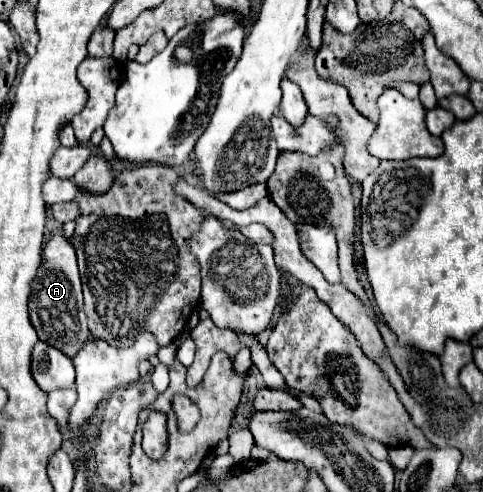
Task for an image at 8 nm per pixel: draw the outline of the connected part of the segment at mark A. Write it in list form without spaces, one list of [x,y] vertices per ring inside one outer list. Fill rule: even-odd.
[[[53,236],[43,248],[43,262],[39,266],[37,278],[33,280],[29,298],[29,314],[39,340],[61,350],[69,358],[75,358],[77,350],[81,350],[81,346],[89,340],[77,258],[71,242],[65,236]]]

